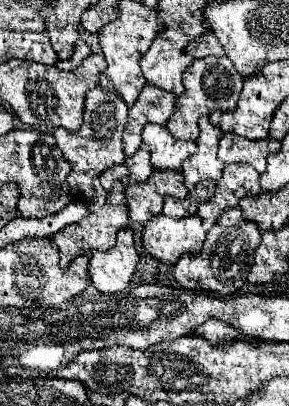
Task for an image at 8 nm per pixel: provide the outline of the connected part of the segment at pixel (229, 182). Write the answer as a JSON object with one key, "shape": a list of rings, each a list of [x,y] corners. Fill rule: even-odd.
{"shape":[[[231,164],[225,166],[223,178],[217,182],[217,192],[209,202],[203,202],[197,214],[203,218],[203,228],[211,230],[211,226],[219,220],[219,214],[227,208],[237,208],[241,198],[259,196],[259,174],[251,170],[247,164]]]}

